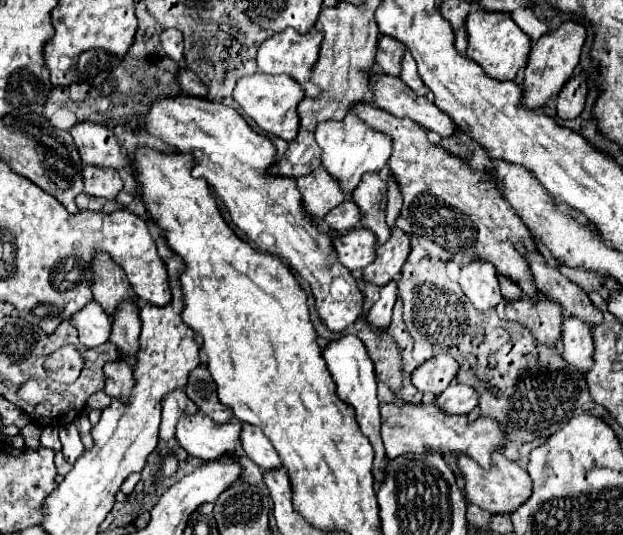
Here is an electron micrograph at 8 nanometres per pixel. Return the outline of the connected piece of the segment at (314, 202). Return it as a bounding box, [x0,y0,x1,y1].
[297,167,345,223]

